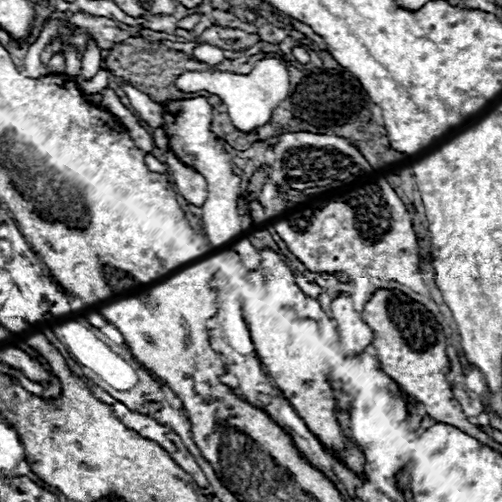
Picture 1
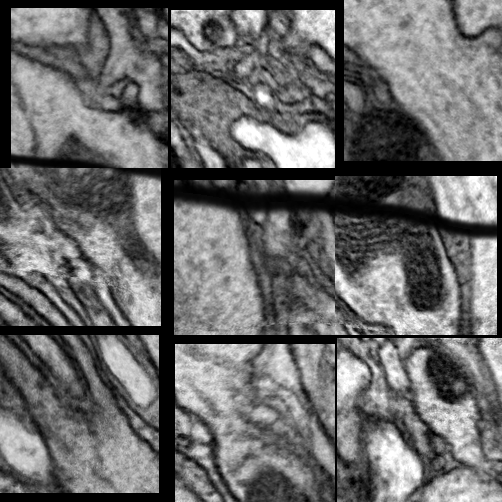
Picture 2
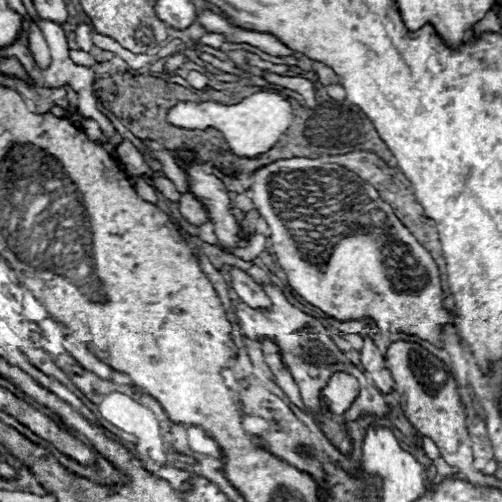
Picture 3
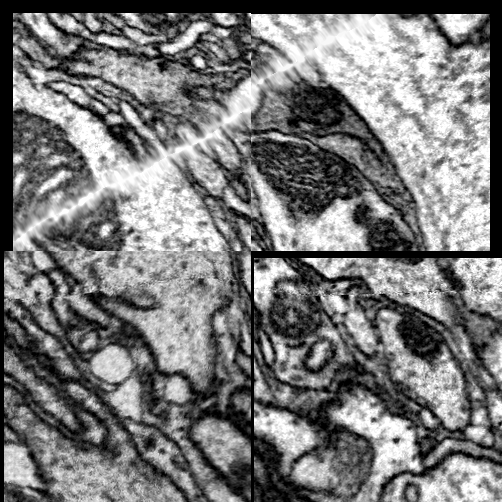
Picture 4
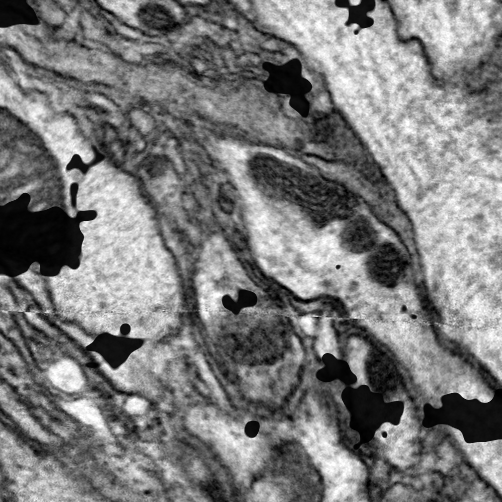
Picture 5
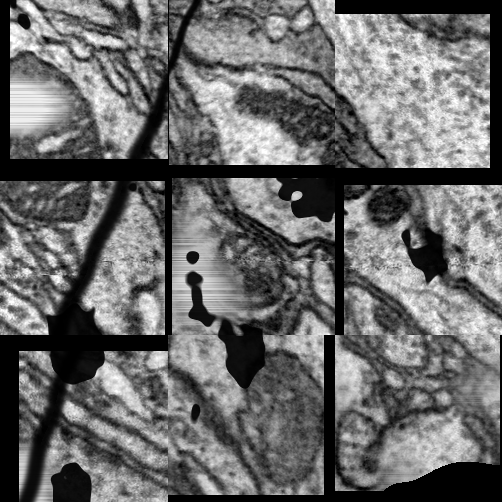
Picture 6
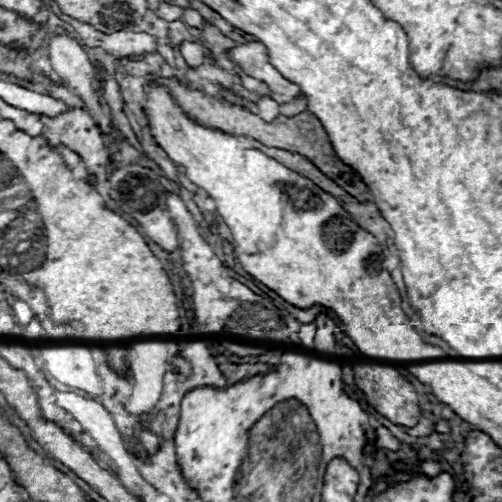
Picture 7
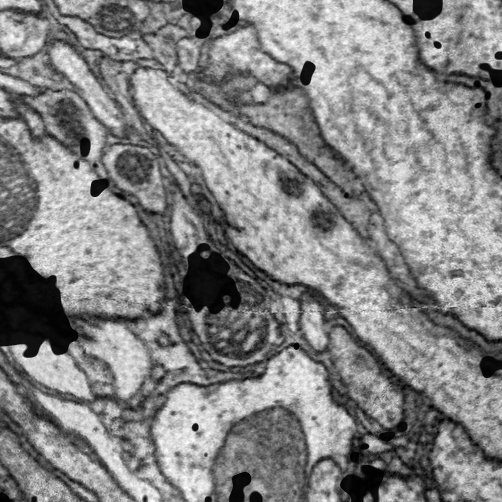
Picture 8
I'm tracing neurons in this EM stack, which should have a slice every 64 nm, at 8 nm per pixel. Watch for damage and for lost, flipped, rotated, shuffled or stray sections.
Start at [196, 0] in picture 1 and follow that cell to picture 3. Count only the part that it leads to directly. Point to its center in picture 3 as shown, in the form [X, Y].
[179, 11]

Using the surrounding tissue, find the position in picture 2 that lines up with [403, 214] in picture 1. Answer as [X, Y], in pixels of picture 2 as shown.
[452, 285]

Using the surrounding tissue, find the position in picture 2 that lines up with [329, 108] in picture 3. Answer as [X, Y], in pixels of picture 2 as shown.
[376, 123]

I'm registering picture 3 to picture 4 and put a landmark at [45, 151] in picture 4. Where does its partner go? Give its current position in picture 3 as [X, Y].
[44, 180]

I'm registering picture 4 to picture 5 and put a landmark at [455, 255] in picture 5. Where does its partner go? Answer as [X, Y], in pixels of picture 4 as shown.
[457, 232]

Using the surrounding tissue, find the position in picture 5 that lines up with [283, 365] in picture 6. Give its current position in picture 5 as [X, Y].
[289, 451]

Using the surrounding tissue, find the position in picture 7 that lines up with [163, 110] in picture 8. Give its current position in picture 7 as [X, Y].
[165, 122]

